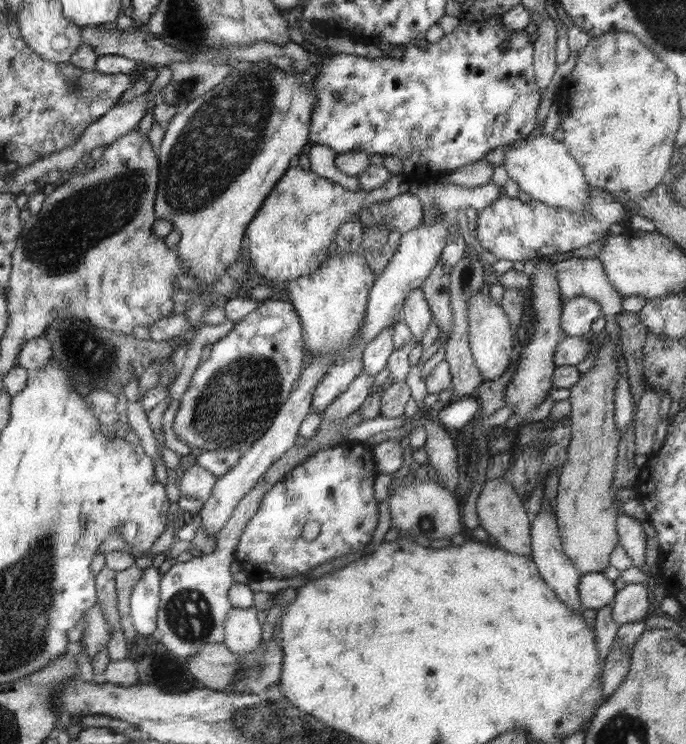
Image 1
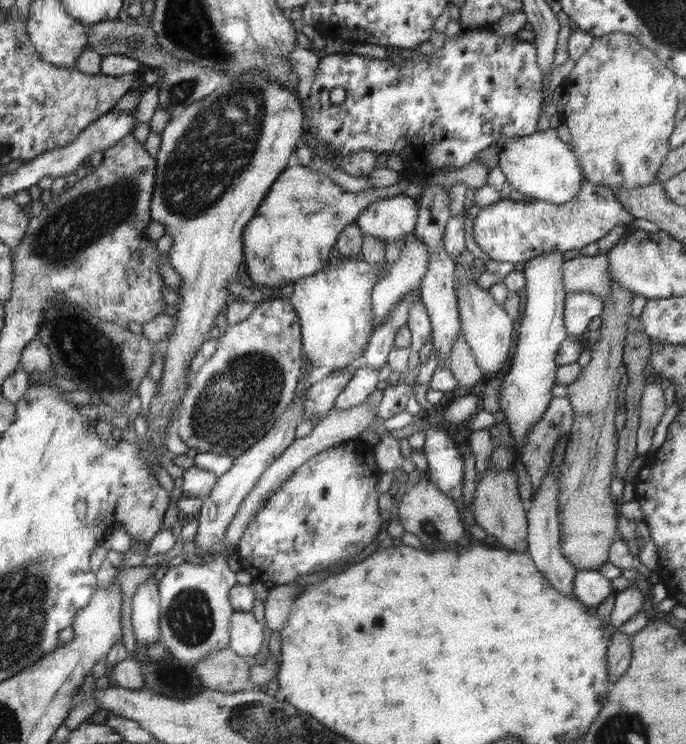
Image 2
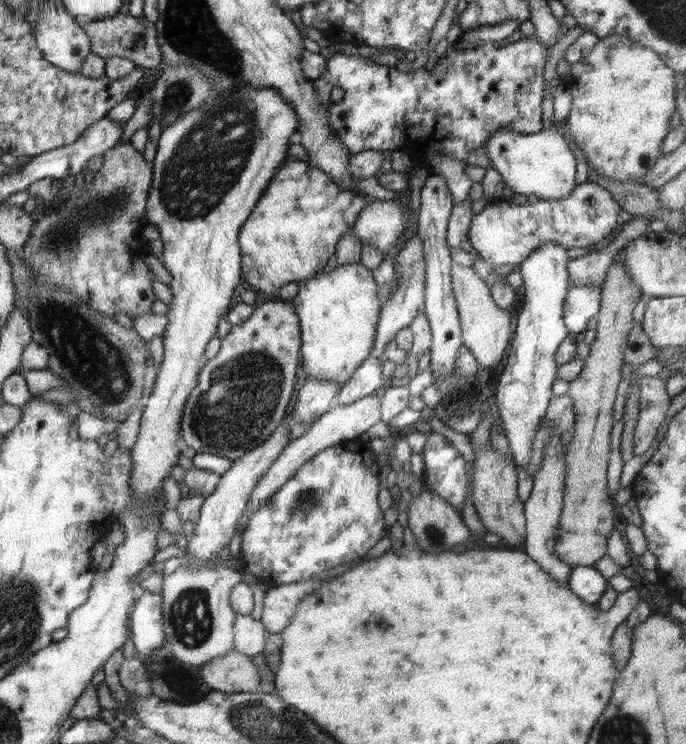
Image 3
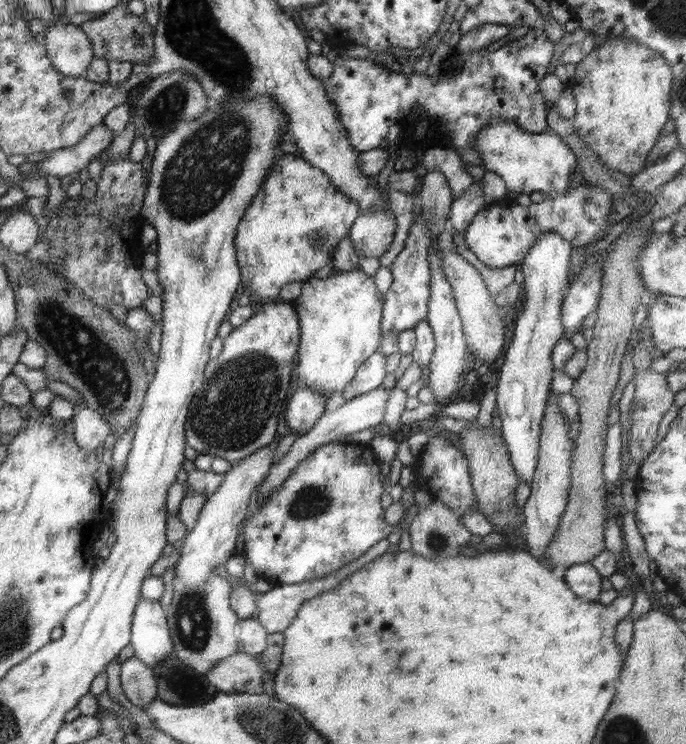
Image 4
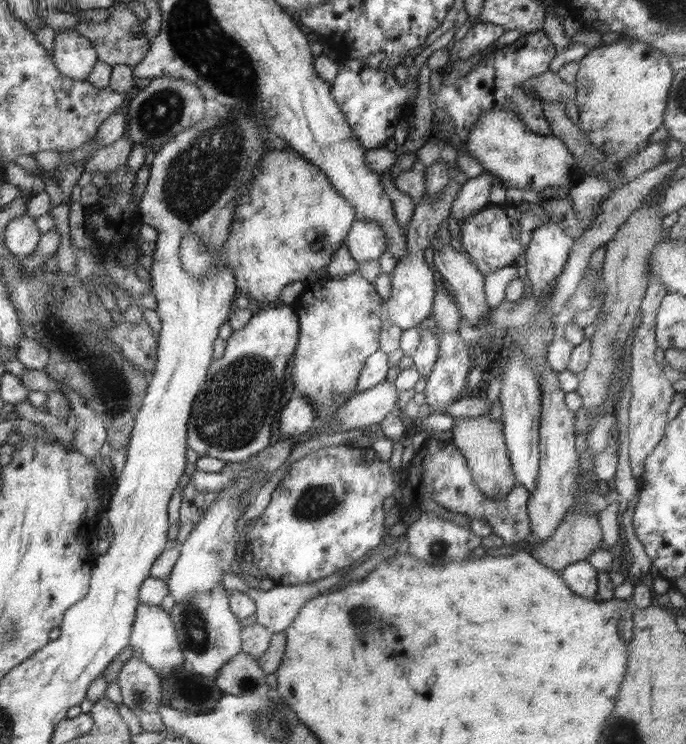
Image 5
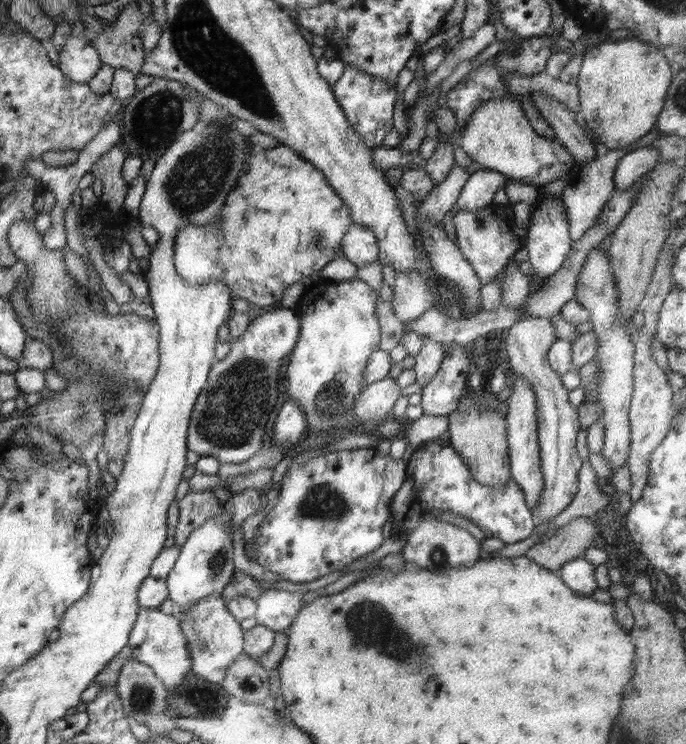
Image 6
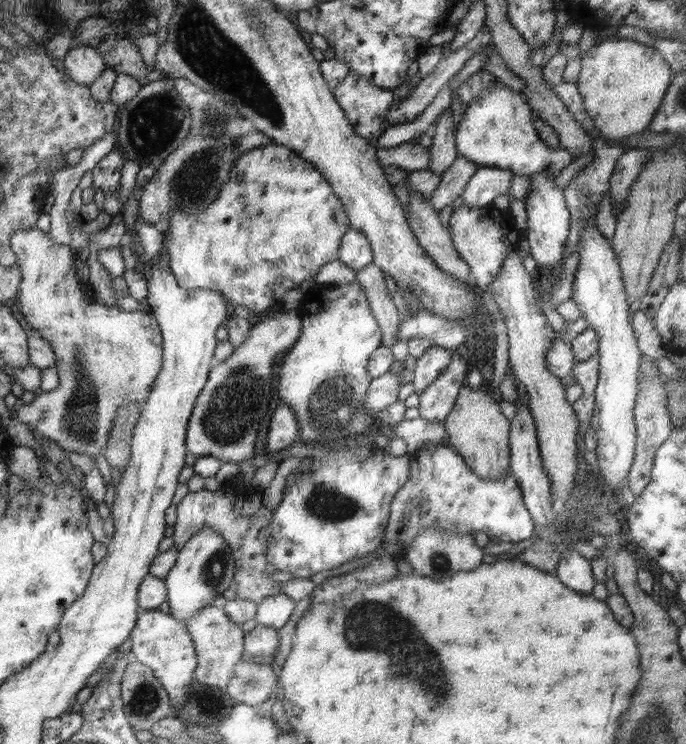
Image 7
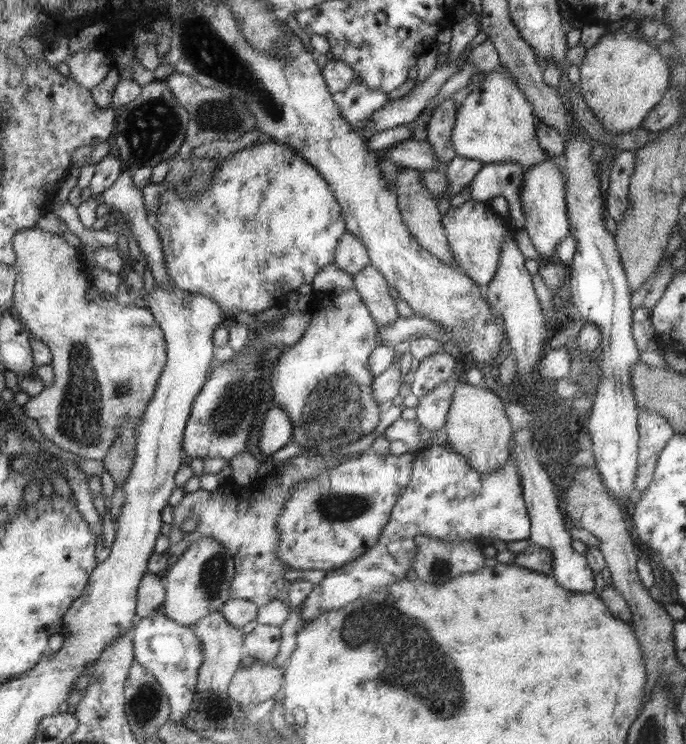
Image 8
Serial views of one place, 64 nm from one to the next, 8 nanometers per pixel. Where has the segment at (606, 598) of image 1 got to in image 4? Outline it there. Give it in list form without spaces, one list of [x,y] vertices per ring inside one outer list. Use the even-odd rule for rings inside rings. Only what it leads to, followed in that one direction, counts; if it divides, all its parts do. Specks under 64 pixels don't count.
[[[590,563],[566,568],[562,578],[579,597],[589,601],[596,601],[603,590],[603,577]]]

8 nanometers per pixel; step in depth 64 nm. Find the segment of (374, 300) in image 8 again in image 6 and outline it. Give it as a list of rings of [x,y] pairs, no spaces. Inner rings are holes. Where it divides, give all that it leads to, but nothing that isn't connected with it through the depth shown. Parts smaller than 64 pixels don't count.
[[[376,260],[371,262],[371,264],[358,268],[355,278],[370,284],[374,288],[374,291],[378,293],[377,315],[382,326],[382,345],[380,349],[390,353],[395,347],[401,344],[401,339],[405,335],[405,324],[393,313],[393,304],[390,301],[384,300],[379,295],[383,279],[380,262]]]

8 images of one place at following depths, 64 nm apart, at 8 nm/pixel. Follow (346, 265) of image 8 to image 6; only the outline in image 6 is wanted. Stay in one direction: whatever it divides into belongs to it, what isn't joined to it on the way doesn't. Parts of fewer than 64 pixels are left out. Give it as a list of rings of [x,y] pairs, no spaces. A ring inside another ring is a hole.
[[[353,224],[343,239],[342,253],[356,267],[371,264],[380,254],[374,233],[364,226]]]

